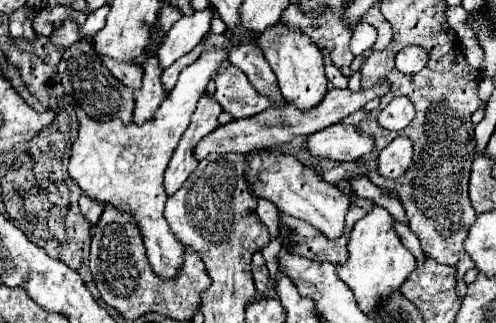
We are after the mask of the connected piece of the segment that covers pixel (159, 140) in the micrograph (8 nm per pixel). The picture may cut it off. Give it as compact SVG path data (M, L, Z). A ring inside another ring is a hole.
M209 50L201 54L197 62L183 68L175 88L169 92L169 98L159 106L155 118L145 122L143 126L123 126L119 118L97 122L89 118L81 108L77 110L79 136L71 150L69 176L89 198L99 200L101 204L111 202L117 208L127 208L129 212L133 212L133 218L137 220L143 234L149 264L163 278L175 276L183 262L183 244L173 236L163 216L167 200L167 192L163 188L163 172L179 138L191 122L191 114L197 106L199 96L205 92L211 74L225 58L225 50Z

